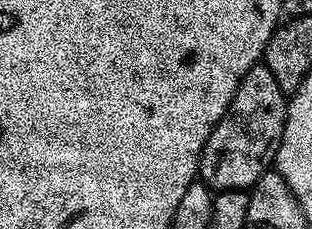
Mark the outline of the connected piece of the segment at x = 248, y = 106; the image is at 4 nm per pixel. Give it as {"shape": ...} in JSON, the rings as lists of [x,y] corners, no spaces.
{"shape":[[[263,63],[250,67],[250,71],[246,71],[246,75],[238,83],[238,91],[234,95],[230,107],[214,127],[210,139],[206,139],[204,150],[200,156],[199,180],[213,191],[221,189],[251,190],[258,178],[273,168],[276,152],[282,143],[284,124],[288,118],[288,102],[289,98],[282,91],[282,87],[278,87],[278,79],[274,79],[274,71],[267,69]]]}

